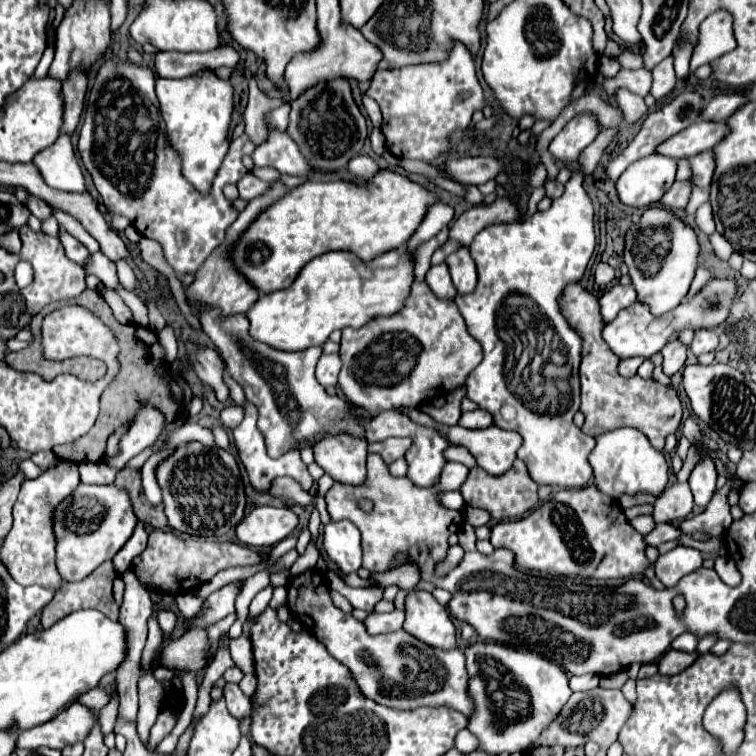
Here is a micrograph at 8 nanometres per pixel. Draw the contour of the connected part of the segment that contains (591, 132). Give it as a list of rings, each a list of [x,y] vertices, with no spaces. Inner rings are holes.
[[[582,112],[562,128],[562,132],[548,146],[548,150],[552,150],[556,162],[572,164],[578,160],[580,152],[596,140],[598,134],[600,134],[598,118],[592,112]]]

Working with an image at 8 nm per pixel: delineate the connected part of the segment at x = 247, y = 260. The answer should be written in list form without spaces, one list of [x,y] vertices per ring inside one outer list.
[[[380,170],[372,178],[368,178],[366,186],[356,186],[356,182],[304,182],[302,186],[290,190],[286,198],[280,198],[276,204],[264,210],[256,218],[256,222],[244,232],[244,238],[236,244],[232,252],[232,260],[236,268],[260,290],[260,292],[274,292],[288,288],[298,272],[316,256],[332,250],[348,250],[354,252],[362,260],[372,260],[378,254],[404,246],[412,234],[418,230],[426,212],[438,198],[428,188],[408,180],[390,170]]]

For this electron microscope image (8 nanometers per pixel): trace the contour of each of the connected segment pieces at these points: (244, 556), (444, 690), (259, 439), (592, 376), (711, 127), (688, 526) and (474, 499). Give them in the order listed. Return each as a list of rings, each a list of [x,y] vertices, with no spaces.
[[[152,530],[146,550],[134,558],[134,572],[146,586],[158,588],[168,594],[176,594],[180,592],[182,580],[196,578],[198,584],[202,584],[208,582],[220,570],[234,568],[234,566],[248,566],[248,564],[260,564],[260,556],[256,550],[244,544],[216,540],[213,536],[192,536],[185,540],[178,538],[172,532]]]
[[[308,570],[288,580],[288,608],[294,618],[328,648],[328,652],[350,668],[362,694],[382,706],[414,710],[420,706],[450,706],[462,714],[472,712],[472,702],[466,692],[468,674],[464,666],[464,652],[454,648],[450,652],[434,650],[418,642],[404,630],[370,636],[360,620],[338,610],[328,594],[326,580]]]
[[[244,402],[242,408],[244,408],[244,420],[242,420],[240,426],[234,428],[234,444],[236,444],[236,450],[238,450],[240,462],[244,464],[246,472],[248,472],[248,478],[250,478],[252,488],[254,488],[256,492],[260,492],[260,494],[268,494],[276,478],[280,478],[280,476],[290,476],[292,480],[296,480],[296,482],[302,486],[302,490],[308,492],[314,480],[312,480],[312,476],[308,474],[306,464],[300,460],[298,448],[288,450],[288,452],[282,454],[280,458],[270,458],[268,452],[266,452],[264,434],[260,432],[260,428],[258,428],[258,424],[256,424],[256,422],[258,422],[258,410],[256,410],[256,406],[254,406],[252,402]]]
[[[570,284],[564,290],[562,306],[568,322],[582,334],[584,338],[584,350],[582,350],[582,366],[580,366],[580,380],[582,380],[582,406],[580,412],[584,414],[586,422],[582,426],[582,432],[588,436],[604,434],[612,428],[630,426],[646,434],[650,444],[656,450],[664,450],[664,440],[668,434],[676,434],[682,422],[682,404],[676,396],[676,390],[672,386],[664,386],[656,380],[644,380],[638,374],[632,378],[624,378],[618,374],[618,362],[616,354],[608,348],[608,344],[602,338],[602,330],[606,322],[600,318],[600,304],[598,298],[584,290],[580,284]]]
[[[696,122],[676,136],[662,142],[656,152],[670,158],[692,158],[704,150],[718,146],[728,134],[728,122]]]
[[[728,479],[726,484],[716,492],[716,496],[710,500],[708,508],[692,518],[686,518],[684,522],[678,524],[682,532],[692,532],[692,530],[702,530],[708,532],[710,536],[722,536],[732,524],[730,516],[730,506],[728,506],[728,492],[733,486],[733,480]]]
[[[514,460],[512,468],[508,472],[504,472],[502,476],[490,476],[488,472],[484,472],[478,466],[470,468],[466,482],[460,486],[460,492],[464,496],[466,506],[486,510],[490,514],[490,518],[498,520],[498,522],[520,518],[538,504],[538,494],[536,494],[538,484],[530,478],[524,462],[520,462],[520,460]]]

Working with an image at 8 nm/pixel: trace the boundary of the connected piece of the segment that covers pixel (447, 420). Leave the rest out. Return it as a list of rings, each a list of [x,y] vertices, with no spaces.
[[[461,386],[448,394],[448,400],[446,400],[446,404],[444,404],[442,408],[434,408],[430,402],[426,402],[426,404],[420,406],[420,410],[428,412],[434,420],[452,426],[452,424],[456,424],[458,418],[460,418],[460,412],[462,412],[461,401],[465,396],[465,387]]]

